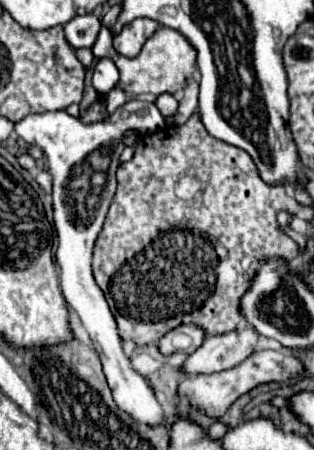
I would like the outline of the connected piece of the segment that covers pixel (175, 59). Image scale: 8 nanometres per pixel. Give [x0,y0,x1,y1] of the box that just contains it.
[92,28,196,96]

